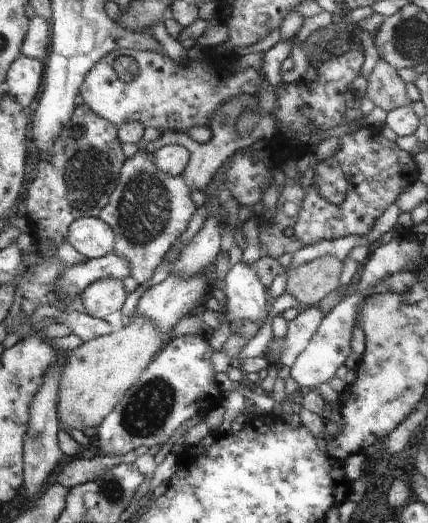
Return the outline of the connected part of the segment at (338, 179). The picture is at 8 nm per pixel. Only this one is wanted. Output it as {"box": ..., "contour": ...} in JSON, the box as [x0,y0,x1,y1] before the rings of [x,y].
{"box":[314,159,349,205],"contour":[[[333,159],[317,161],[316,171],[314,185],[319,195],[325,197],[330,204],[341,205],[345,201],[349,181],[345,179],[339,163],[335,163]]]}

